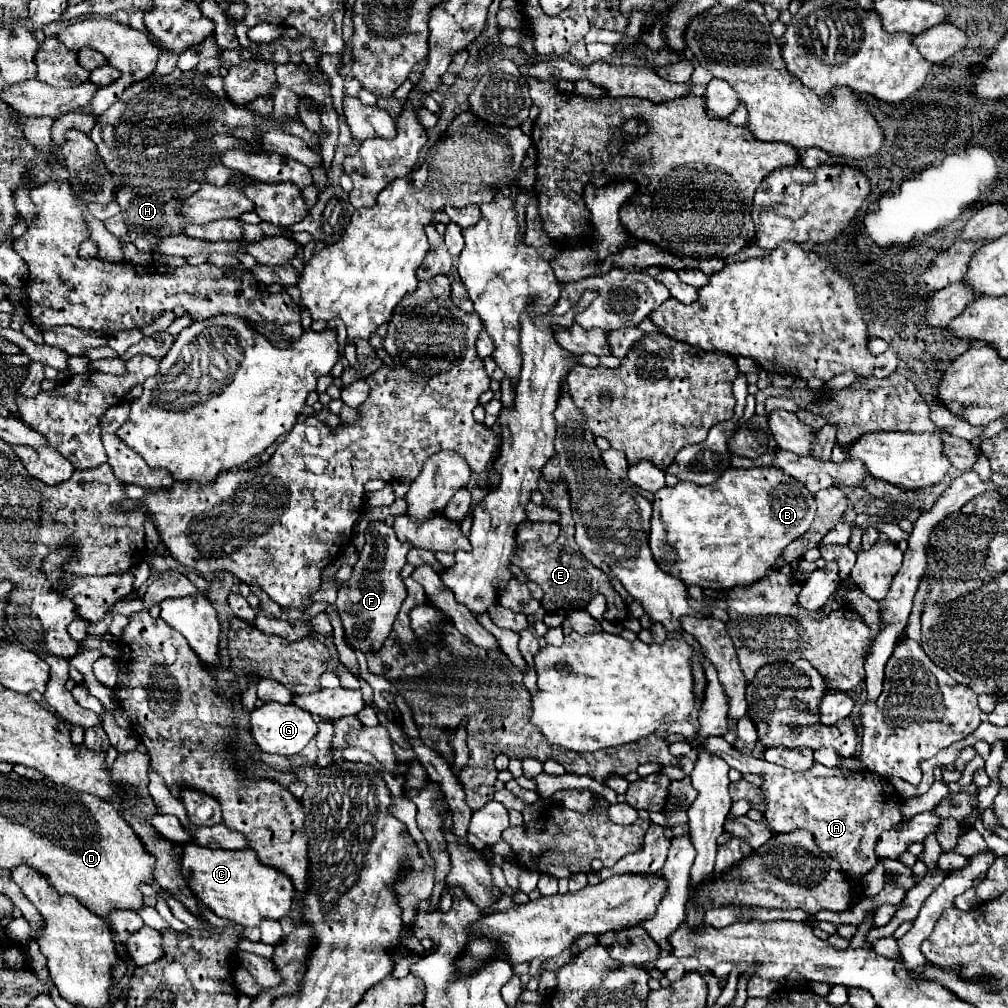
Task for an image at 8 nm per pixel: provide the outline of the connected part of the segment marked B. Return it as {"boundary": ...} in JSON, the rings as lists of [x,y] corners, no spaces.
{"boundary":[[[760,466],[760,468],[728,468],[728,472],[724,472],[724,476],[720,476],[720,480],[716,480],[716,484],[710,486],[698,486],[694,482],[678,482],[672,488],[662,488],[660,492],[654,494],[652,500],[652,530],[650,530],[650,548],[654,554],[656,564],[668,572],[670,576],[676,576],[678,580],[682,580],[686,586],[700,586],[700,588],[734,588],[734,586],[748,586],[754,584],[756,580],[764,578],[764,574],[768,574],[774,566],[774,560],[780,558],[780,552],[796,538],[800,538],[812,524],[814,520],[814,512],[816,512],[816,500],[814,496],[808,492],[808,488],[804,488],[804,484],[800,484],[796,478],[784,474],[780,468],[776,466]]]}

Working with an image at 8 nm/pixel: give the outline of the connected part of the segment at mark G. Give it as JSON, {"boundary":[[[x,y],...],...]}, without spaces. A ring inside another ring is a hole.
{"boundary":[[[268,702],[262,708],[256,708],[250,716],[250,734],[254,738],[254,744],[260,752],[266,754],[280,754],[280,756],[294,756],[302,752],[302,748],[316,736],[318,726],[310,712],[304,712],[302,708],[296,708],[294,704],[278,704]]]}

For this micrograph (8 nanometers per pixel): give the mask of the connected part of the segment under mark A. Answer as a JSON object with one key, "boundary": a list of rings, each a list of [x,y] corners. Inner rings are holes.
{"boundary":[[[696,738],[694,748],[718,752],[730,764],[730,768],[758,774],[762,778],[760,790],[766,798],[764,820],[768,822],[768,828],[776,834],[786,834],[796,828],[812,832],[820,850],[834,856],[840,862],[842,872],[848,872],[854,878],[862,878],[876,866],[878,856],[874,852],[874,846],[880,834],[894,828],[902,818],[898,810],[898,792],[886,778],[874,772],[864,770],[844,774],[822,764],[814,764],[808,772],[792,772],[778,764],[770,764],[764,758],[754,758],[750,754],[738,752],[724,738],[712,738],[706,744]]]}

